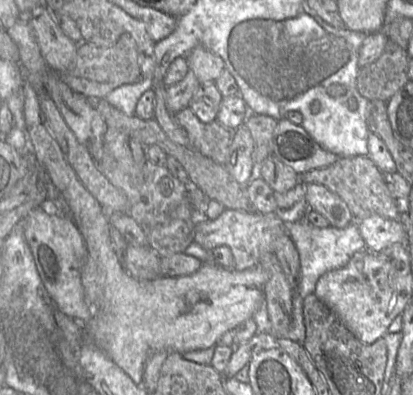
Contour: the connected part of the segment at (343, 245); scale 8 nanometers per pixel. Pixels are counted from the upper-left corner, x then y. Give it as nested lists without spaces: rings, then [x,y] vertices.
[[[308,221],[284,222],[284,227],[292,239],[300,259],[300,283],[292,299],[292,320],[287,339],[304,345],[306,338],[303,320],[304,298],[315,293],[317,281],[323,274],[346,266],[351,257],[356,252],[365,249],[366,246],[355,221],[341,229],[330,225],[326,228],[317,228]]]

